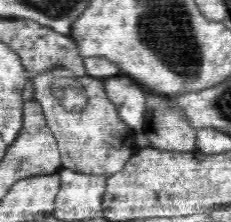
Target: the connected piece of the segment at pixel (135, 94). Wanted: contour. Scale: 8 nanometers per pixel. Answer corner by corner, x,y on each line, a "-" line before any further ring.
114,75
102,79
109,102
116,107
117,116
134,132
140,133
144,126
145,95
128,75

